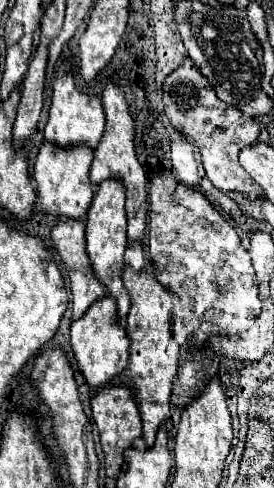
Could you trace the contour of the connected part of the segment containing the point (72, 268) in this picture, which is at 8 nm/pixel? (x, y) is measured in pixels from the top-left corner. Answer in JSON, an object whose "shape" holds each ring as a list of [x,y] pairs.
{"shape":[[[61,218],[57,222],[57,226],[51,230],[51,240],[65,264],[65,270],[69,274],[69,280],[71,280],[71,296],[73,296],[73,320],[77,320],[79,316],[85,314],[85,310],[101,300],[105,294],[107,294],[107,288],[103,284],[99,284],[93,268],[91,268],[91,262],[89,262],[89,256],[87,256],[87,248],[85,248],[85,222],[83,220],[73,220],[73,218]]]}

